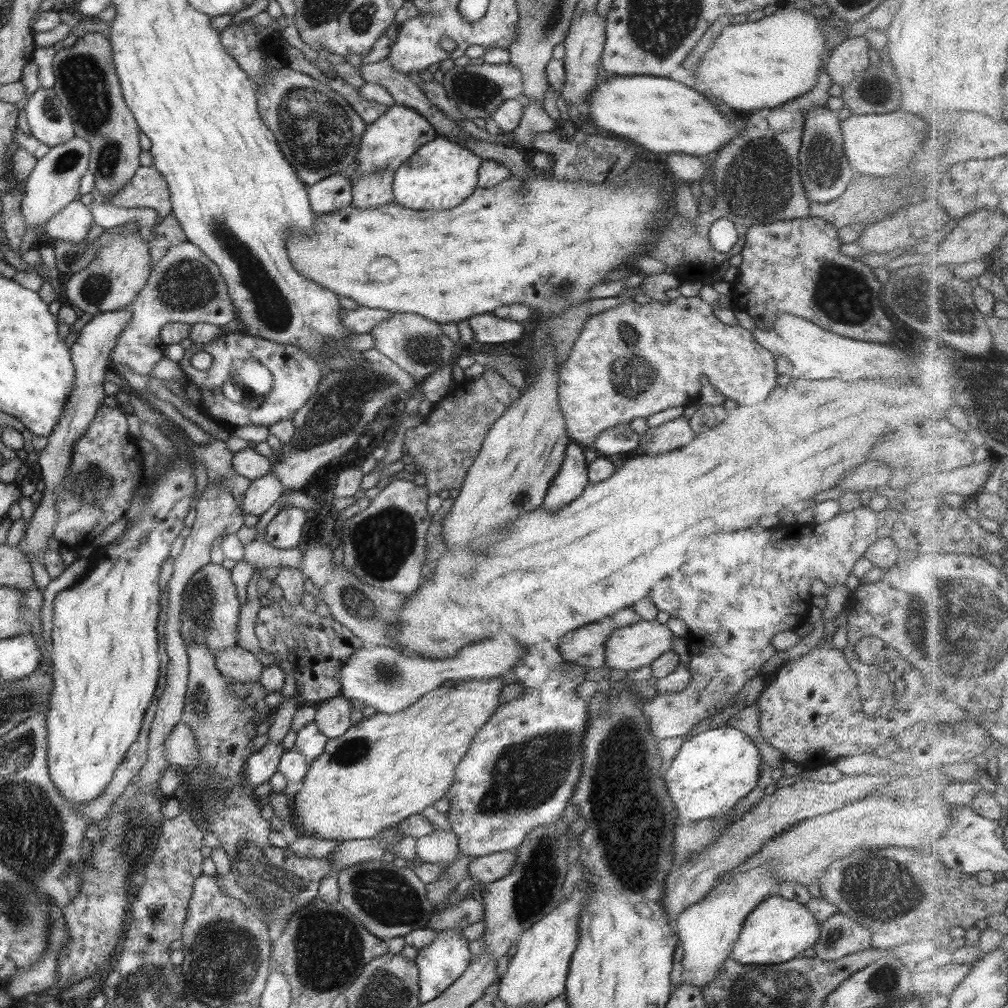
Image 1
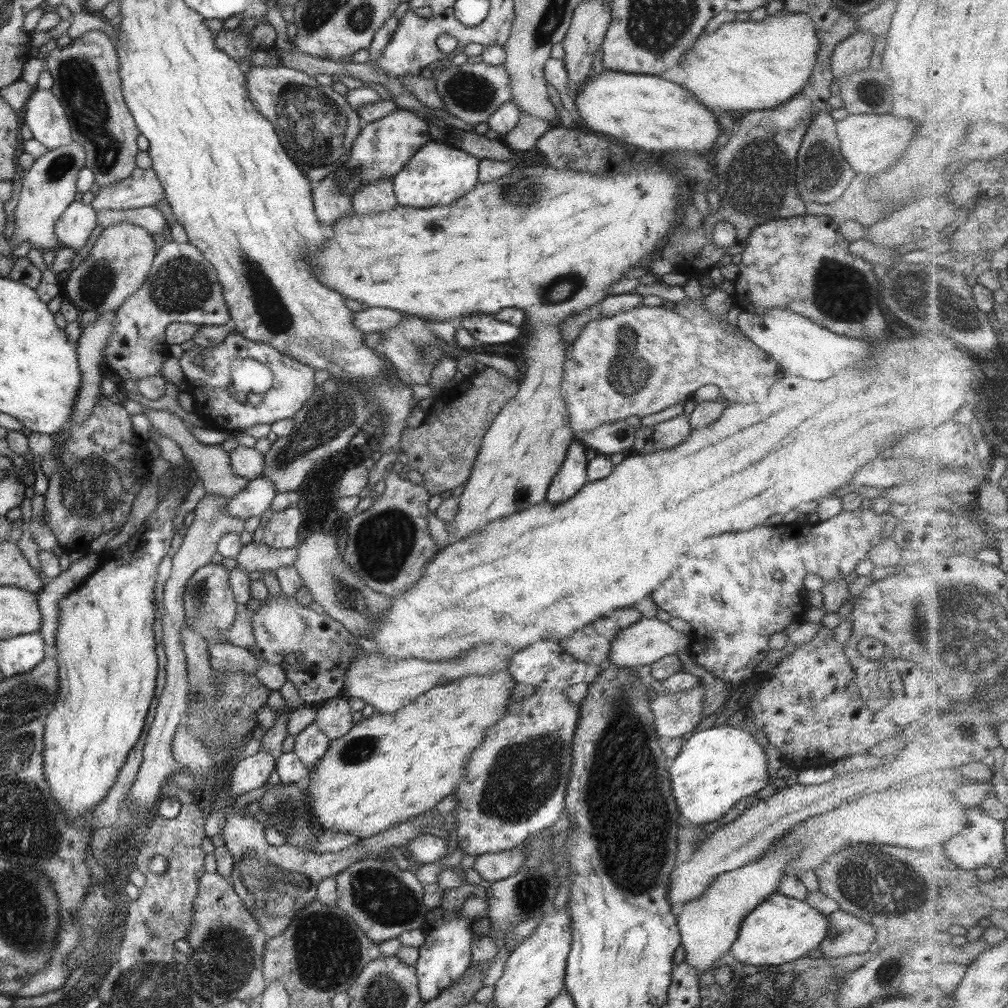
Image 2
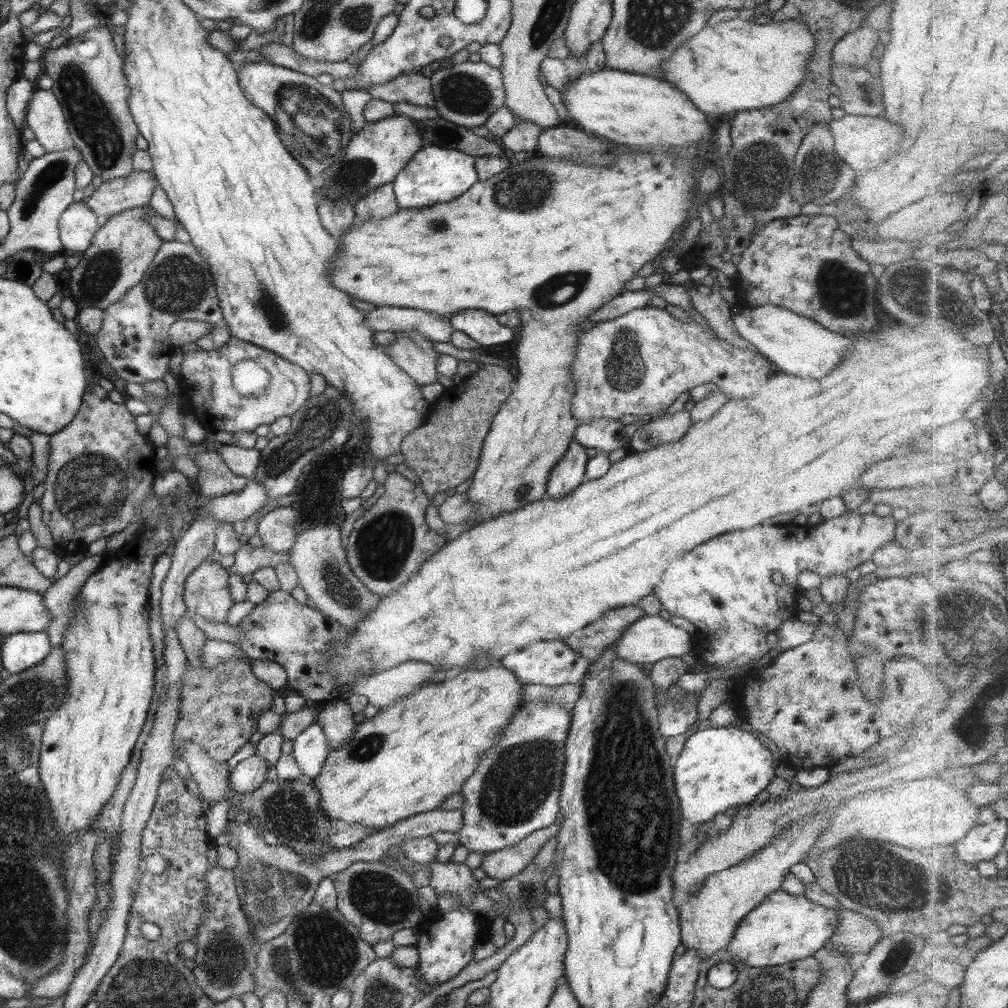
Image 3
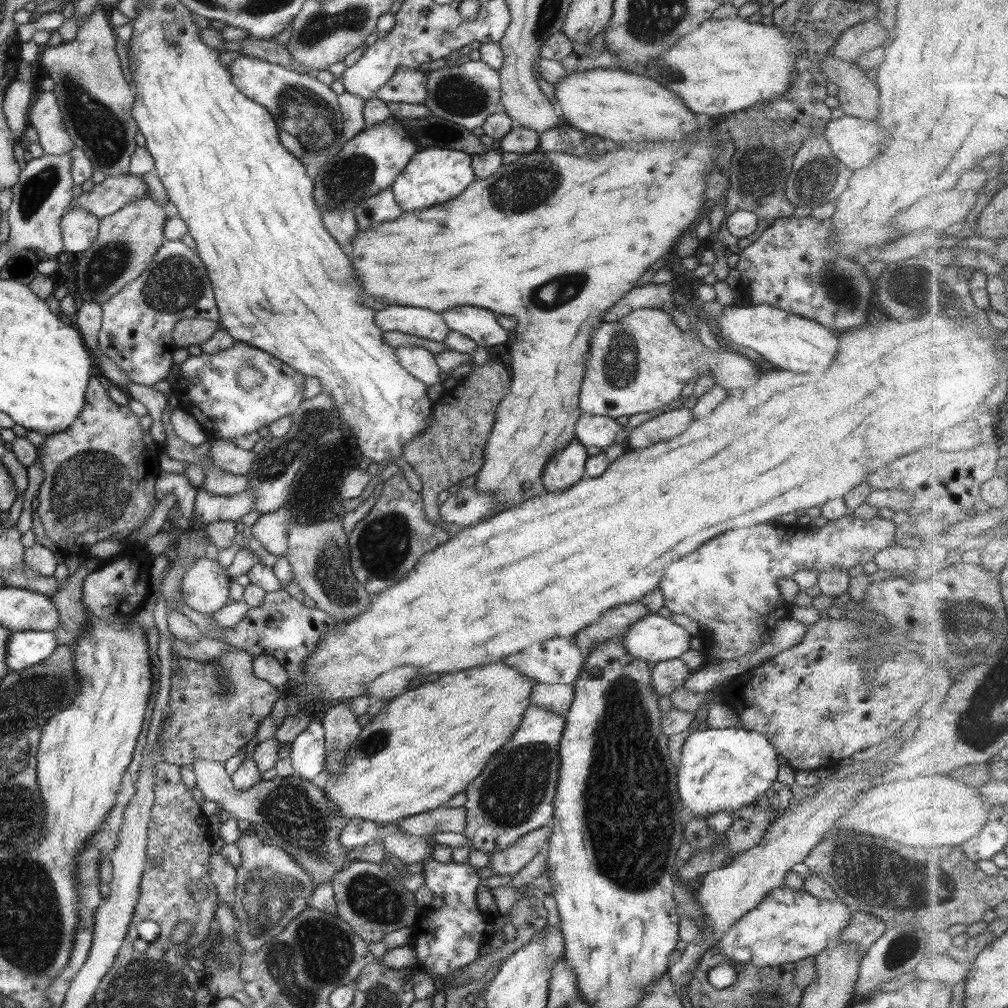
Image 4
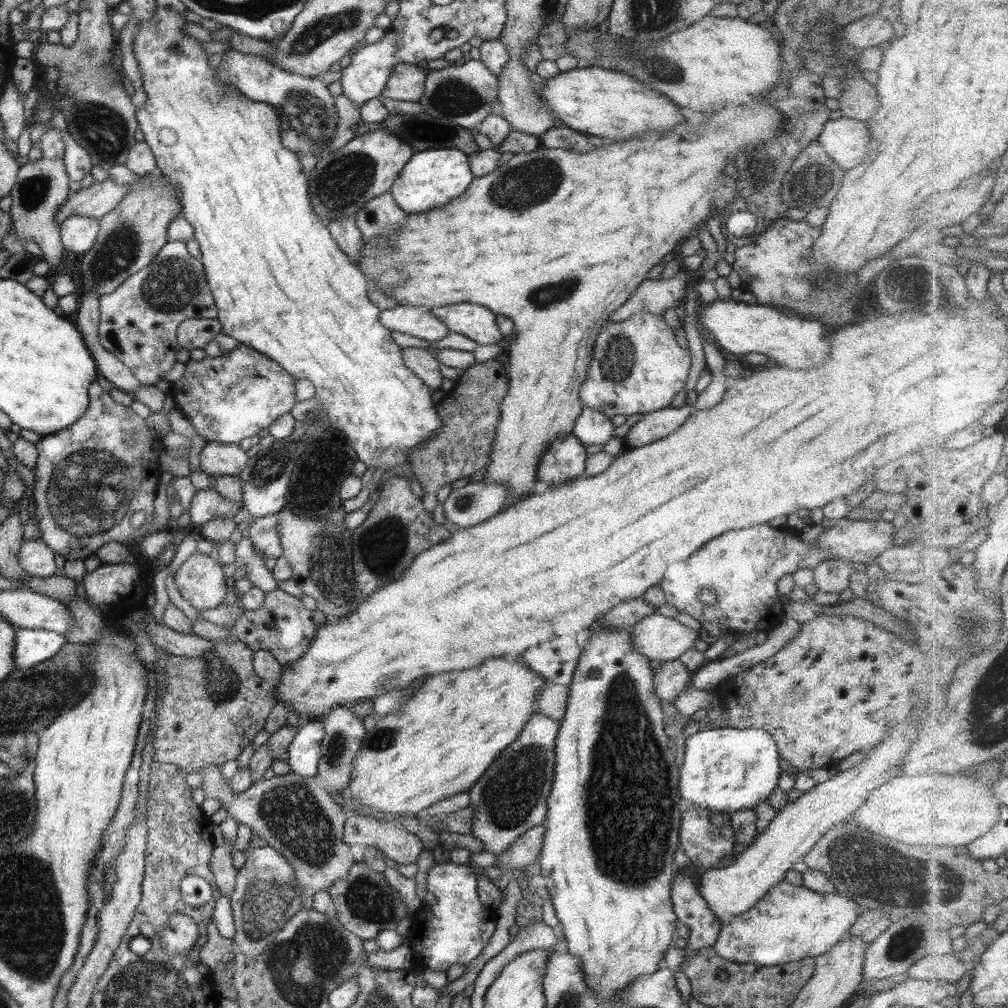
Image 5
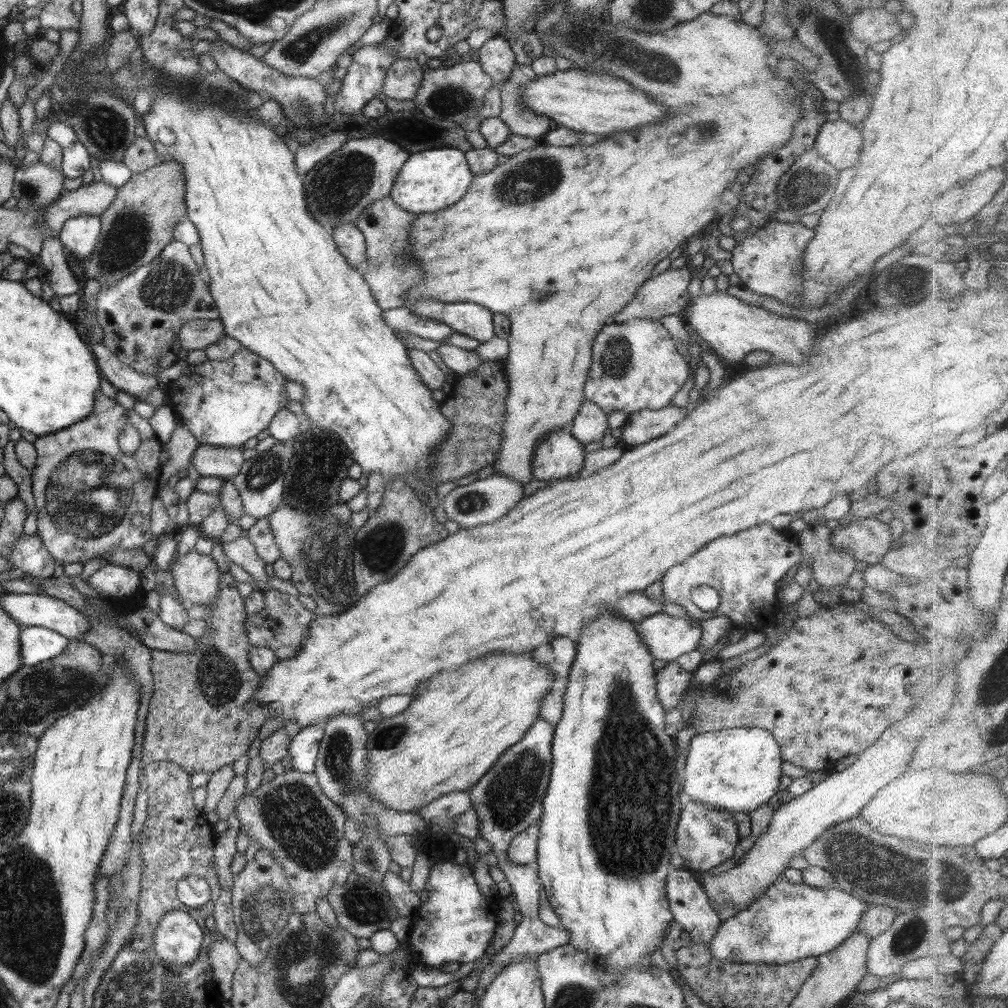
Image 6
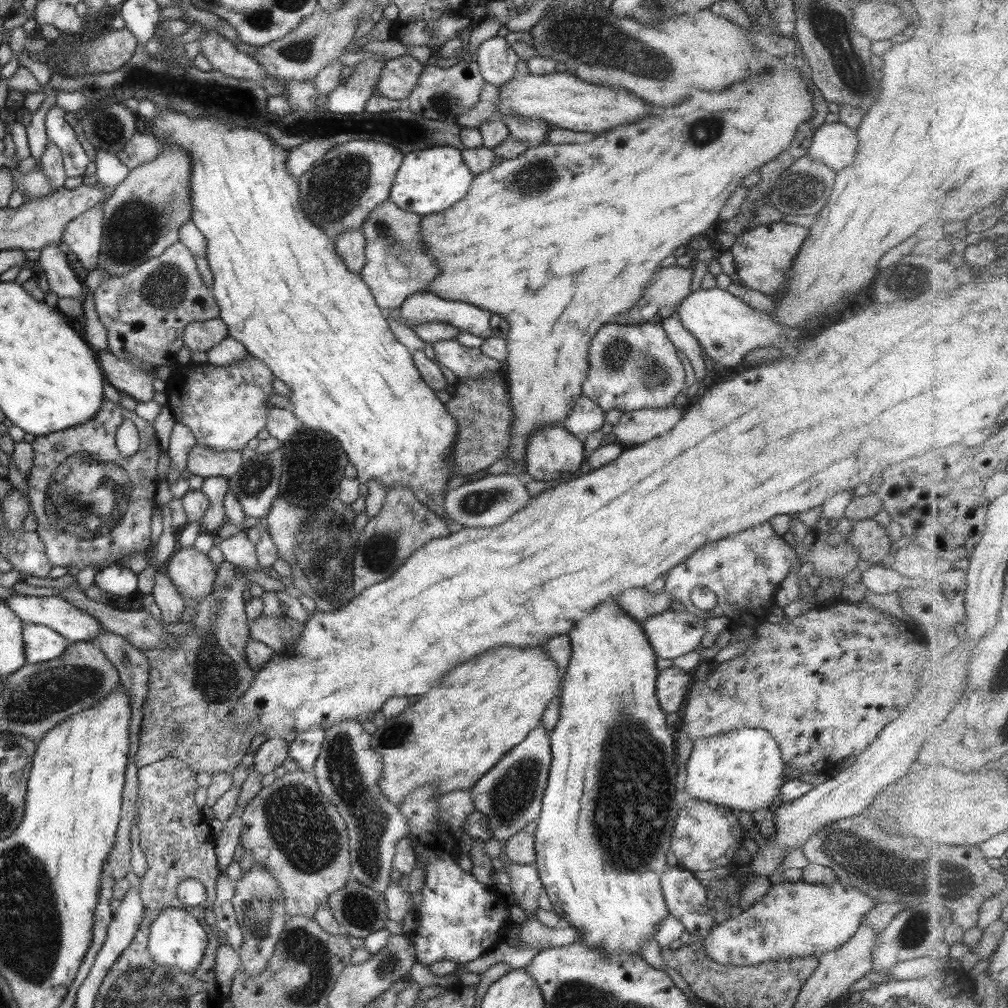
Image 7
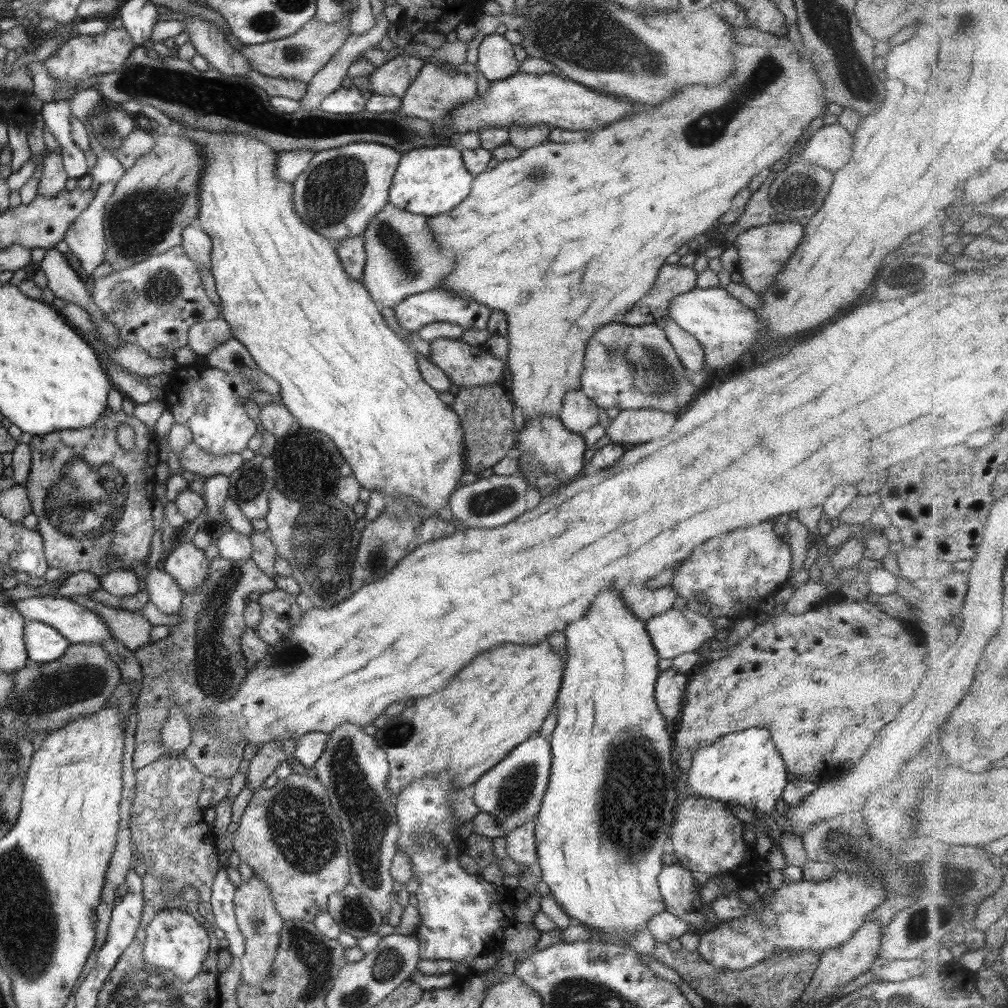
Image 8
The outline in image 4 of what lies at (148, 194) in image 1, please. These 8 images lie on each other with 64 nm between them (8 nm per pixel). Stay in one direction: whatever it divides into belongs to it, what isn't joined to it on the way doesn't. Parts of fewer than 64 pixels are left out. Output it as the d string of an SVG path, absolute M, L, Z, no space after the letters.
M121 174L108 176L89 191L82 192L77 197L72 197L66 210L81 208L98 219L115 213L123 205L147 193L147 185L140 176Z

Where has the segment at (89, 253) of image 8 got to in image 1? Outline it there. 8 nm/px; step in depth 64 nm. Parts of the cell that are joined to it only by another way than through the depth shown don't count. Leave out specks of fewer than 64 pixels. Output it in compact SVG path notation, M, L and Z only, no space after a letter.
M73 200L53 214L47 224L45 233L49 240L65 240L65 242L81 242L92 225L93 217L88 205Z

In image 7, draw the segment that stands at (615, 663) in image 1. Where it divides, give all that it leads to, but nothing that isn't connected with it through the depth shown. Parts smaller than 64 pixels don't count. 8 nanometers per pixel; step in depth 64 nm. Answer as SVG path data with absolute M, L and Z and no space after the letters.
M667 610L641 622L656 658L677 658L691 650L697 651L705 629L705 620L690 612Z

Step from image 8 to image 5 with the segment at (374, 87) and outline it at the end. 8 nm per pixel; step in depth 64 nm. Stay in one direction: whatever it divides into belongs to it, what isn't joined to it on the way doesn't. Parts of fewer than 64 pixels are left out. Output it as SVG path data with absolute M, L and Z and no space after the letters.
M397 63L386 78L380 94L393 100L419 102L424 89L425 75L426 70L417 64Z

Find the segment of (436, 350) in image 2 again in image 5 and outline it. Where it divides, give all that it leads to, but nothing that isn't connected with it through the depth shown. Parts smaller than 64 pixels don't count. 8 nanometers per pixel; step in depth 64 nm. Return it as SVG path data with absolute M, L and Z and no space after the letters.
M411 347L402 349L401 356L404 366L407 366L424 386L427 386L429 390L440 389L443 378L433 353Z

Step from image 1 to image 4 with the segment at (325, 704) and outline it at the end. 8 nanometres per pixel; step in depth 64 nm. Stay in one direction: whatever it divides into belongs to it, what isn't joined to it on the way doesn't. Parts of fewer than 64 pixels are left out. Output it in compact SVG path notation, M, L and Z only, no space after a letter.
M346 703L327 707L319 712L317 718L324 730L325 766L323 770L337 776L339 762L345 758L351 742L361 732L357 717Z

